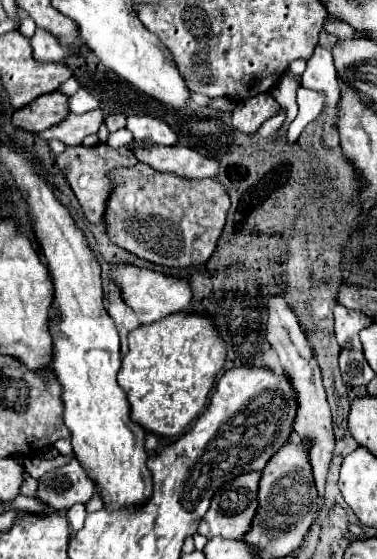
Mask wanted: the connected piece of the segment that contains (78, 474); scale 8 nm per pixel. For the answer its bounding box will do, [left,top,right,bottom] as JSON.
[35,459,97,511]

